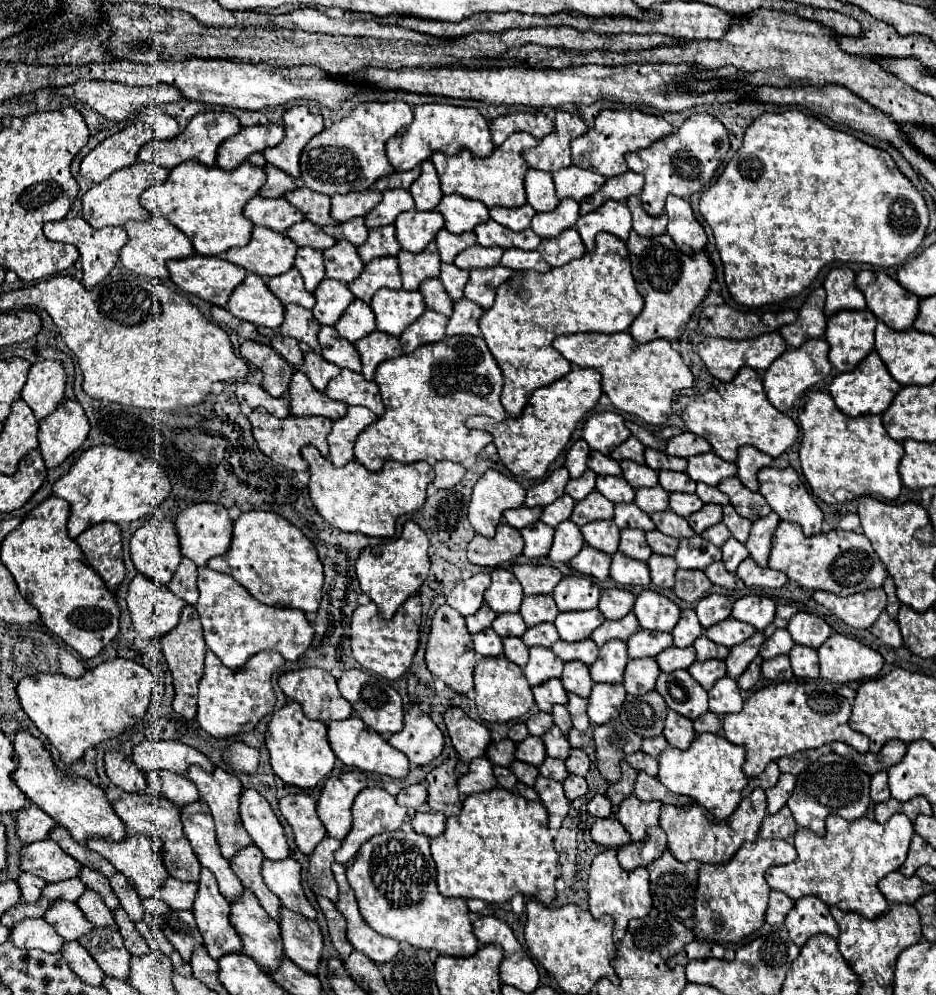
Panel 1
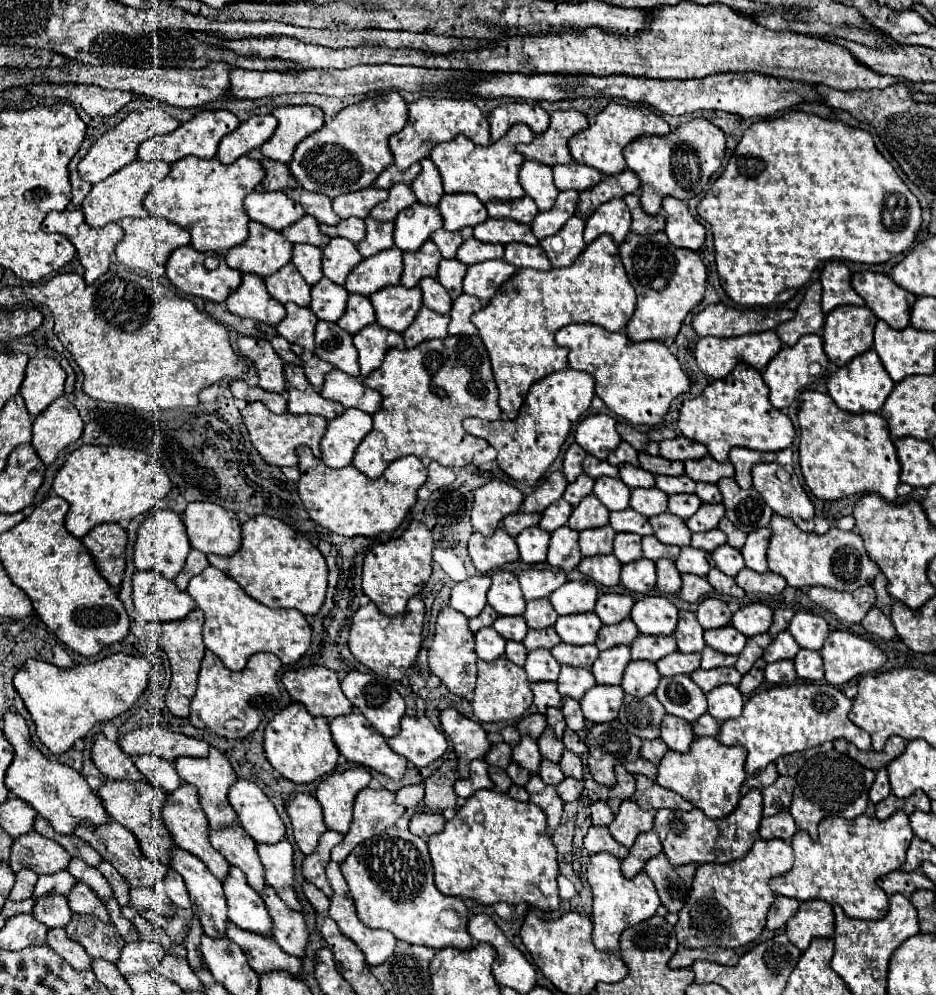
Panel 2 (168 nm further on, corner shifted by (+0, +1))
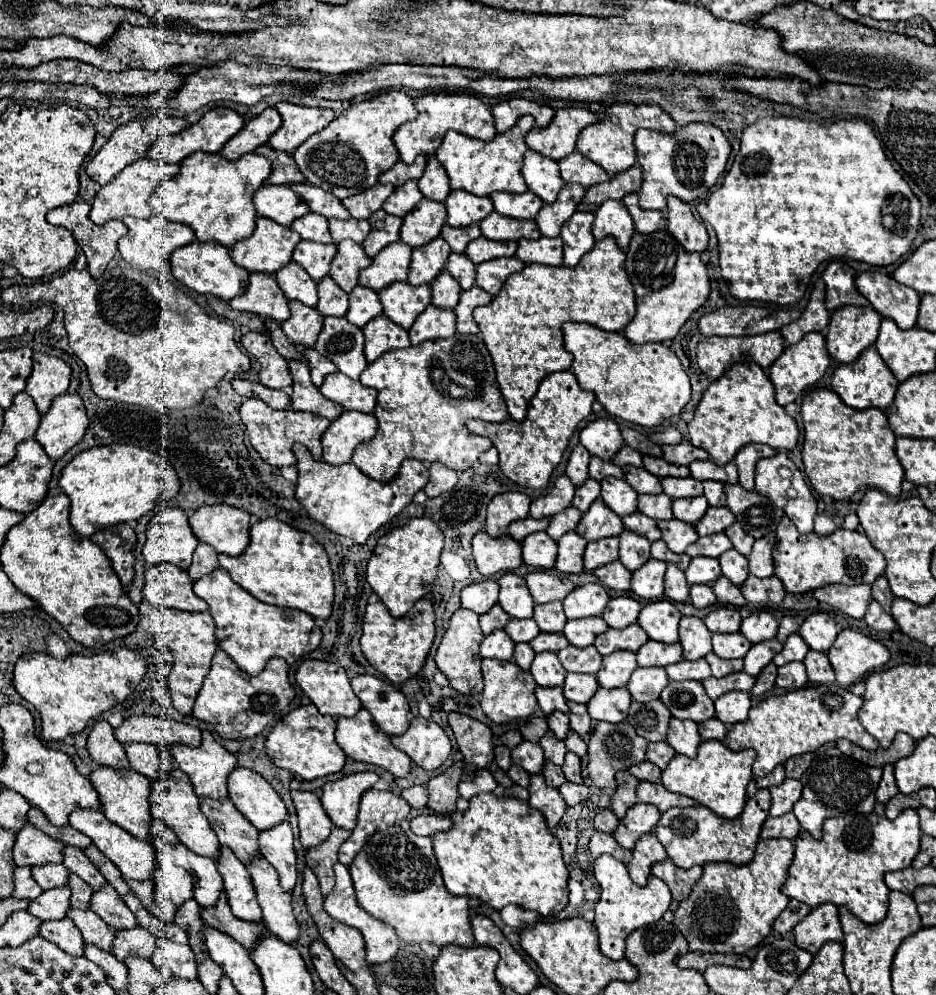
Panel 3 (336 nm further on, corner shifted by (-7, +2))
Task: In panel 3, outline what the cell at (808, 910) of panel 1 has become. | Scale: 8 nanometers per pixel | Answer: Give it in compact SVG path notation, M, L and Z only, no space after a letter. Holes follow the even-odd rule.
M822 903L814 907L800 923L794 927L796 945L816 955L820 947L828 941L844 941L844 933L838 919L838 907L834 903Z

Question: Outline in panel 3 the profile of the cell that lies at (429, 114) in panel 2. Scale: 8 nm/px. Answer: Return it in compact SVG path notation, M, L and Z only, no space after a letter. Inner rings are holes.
M438 91L438 93L426 93L414 101L418 109L418 117L406 125L400 125L394 133L394 145L400 153L400 159L404 163L412 163L418 155L432 155L442 139L444 133L454 129L462 135L482 139L482 141L492 141L496 137L496 127L492 119L490 107L486 107L480 97L470 95L470 93L452 93L452 91Z

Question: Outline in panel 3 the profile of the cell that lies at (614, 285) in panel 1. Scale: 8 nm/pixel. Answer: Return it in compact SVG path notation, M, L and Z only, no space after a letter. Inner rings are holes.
M604 237L594 243L594 249L588 251L576 267L546 267L546 265L526 265L522 271L508 277L500 293L492 299L490 305L474 309L474 321L480 327L484 345L488 347L494 367L498 389L508 405L508 413L514 421L522 421L526 417L526 409L530 399L534 397L538 383L556 373L566 371L572 365L572 355L562 345L562 323L566 321L582 321L602 327L604 331L622 331L630 317L636 313L634 289L624 271L624 253L616 245L614 237Z

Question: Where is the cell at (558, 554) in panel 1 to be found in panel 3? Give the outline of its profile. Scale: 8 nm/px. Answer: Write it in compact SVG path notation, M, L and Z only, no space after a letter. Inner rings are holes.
M568 531L558 541L558 557L556 557L556 569L560 573L582 573L584 571L584 547L586 539L582 539L576 531Z

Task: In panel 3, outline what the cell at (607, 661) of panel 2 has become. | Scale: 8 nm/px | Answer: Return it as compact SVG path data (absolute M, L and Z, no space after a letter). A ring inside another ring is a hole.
M618 651L602 659L602 667L596 675L600 687L604 689L616 689L626 687L632 671L636 669L636 655L628 651Z

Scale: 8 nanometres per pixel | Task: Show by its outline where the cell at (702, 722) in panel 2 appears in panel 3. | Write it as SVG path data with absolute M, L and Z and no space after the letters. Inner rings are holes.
M716 717L708 719L708 721L702 721L700 725L700 737L702 739L716 739L716 741L724 741L726 737L726 725L722 721L718 721Z

